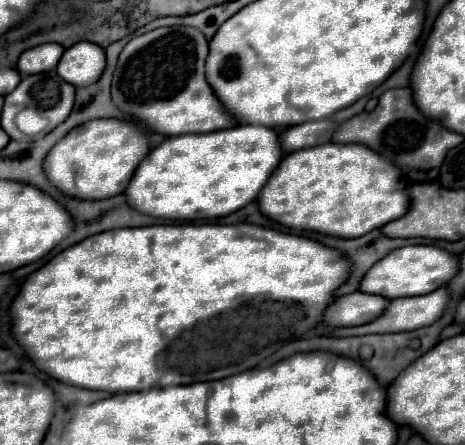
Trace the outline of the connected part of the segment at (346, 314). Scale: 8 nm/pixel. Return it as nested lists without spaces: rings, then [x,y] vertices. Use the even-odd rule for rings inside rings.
[[[363,292],[345,294],[331,302],[331,308],[327,308],[327,320],[323,322],[333,328],[367,324],[375,320],[385,310],[387,304],[389,304],[387,298],[375,294],[363,294]]]

